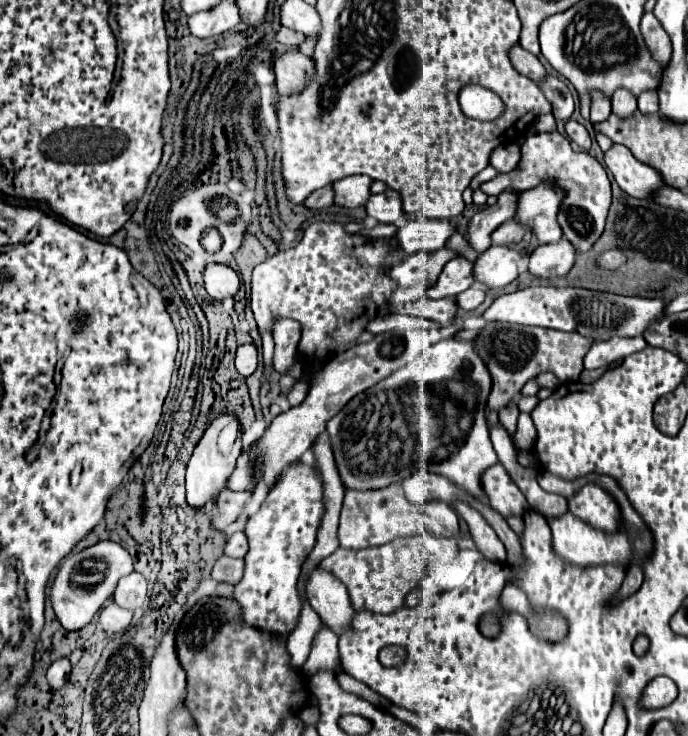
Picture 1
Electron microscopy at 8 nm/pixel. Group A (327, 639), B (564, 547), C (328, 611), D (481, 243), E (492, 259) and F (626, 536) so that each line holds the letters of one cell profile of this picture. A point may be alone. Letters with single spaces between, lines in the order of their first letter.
A
B F
C
D
E

